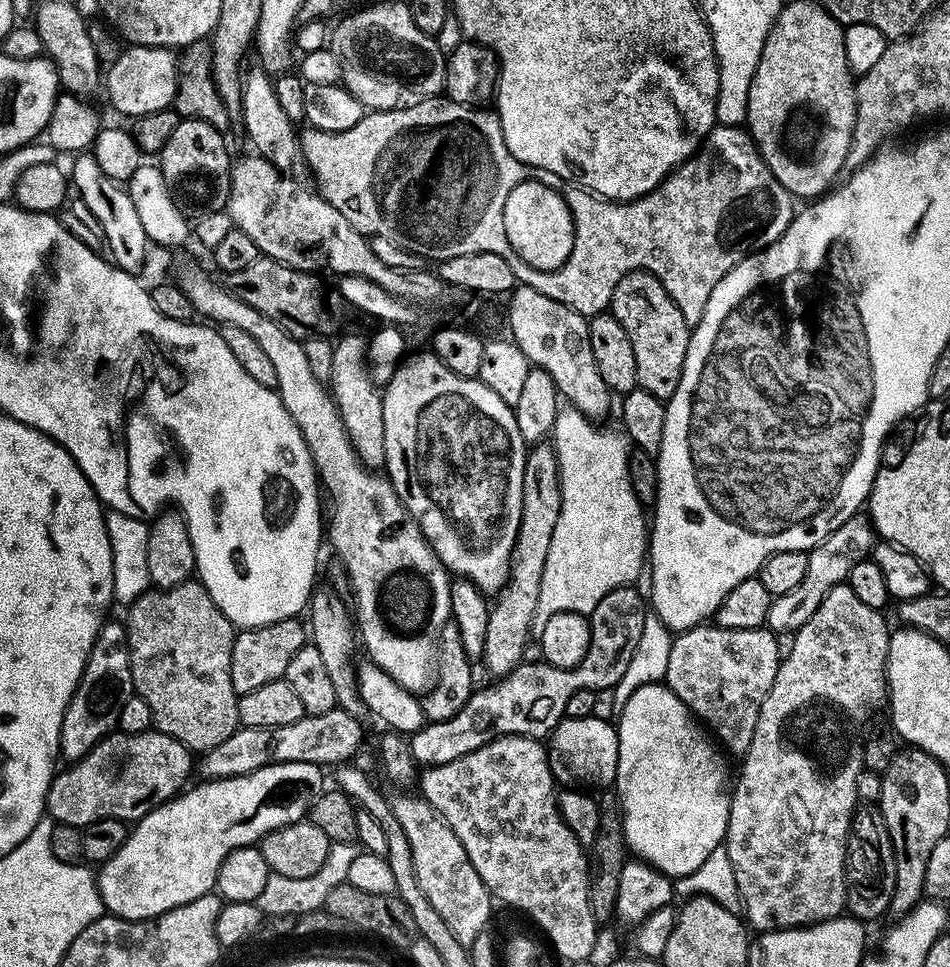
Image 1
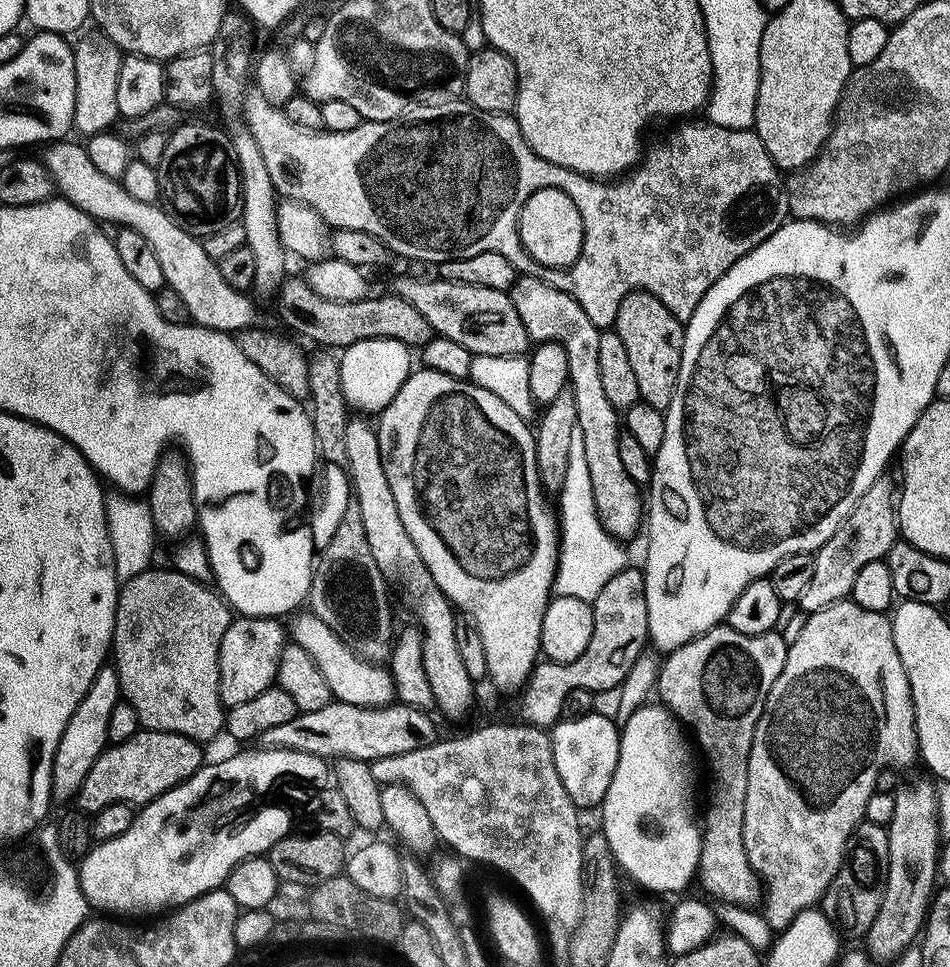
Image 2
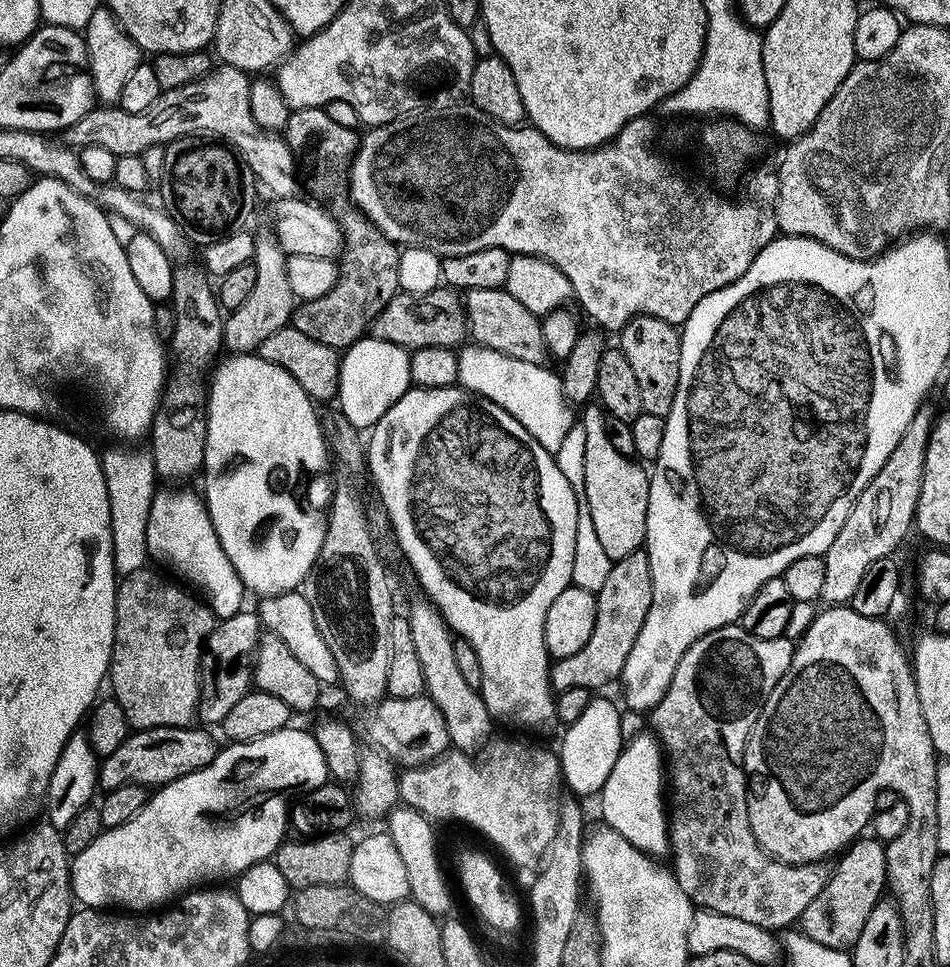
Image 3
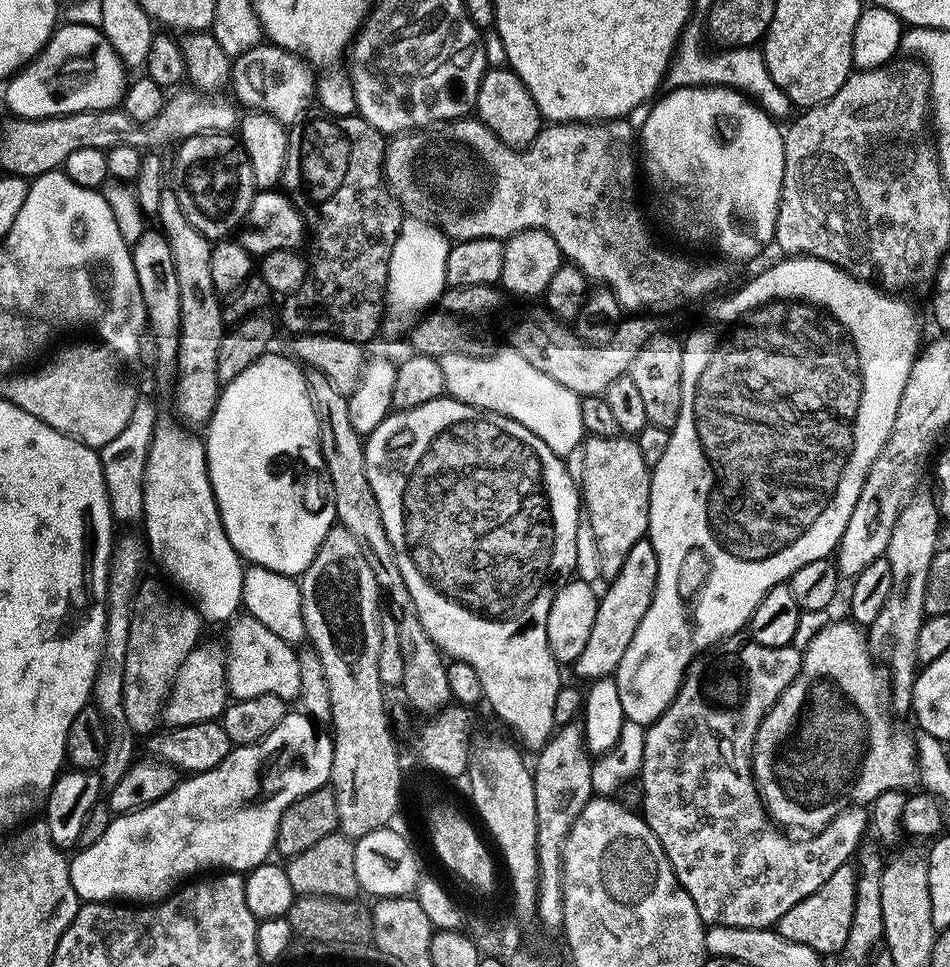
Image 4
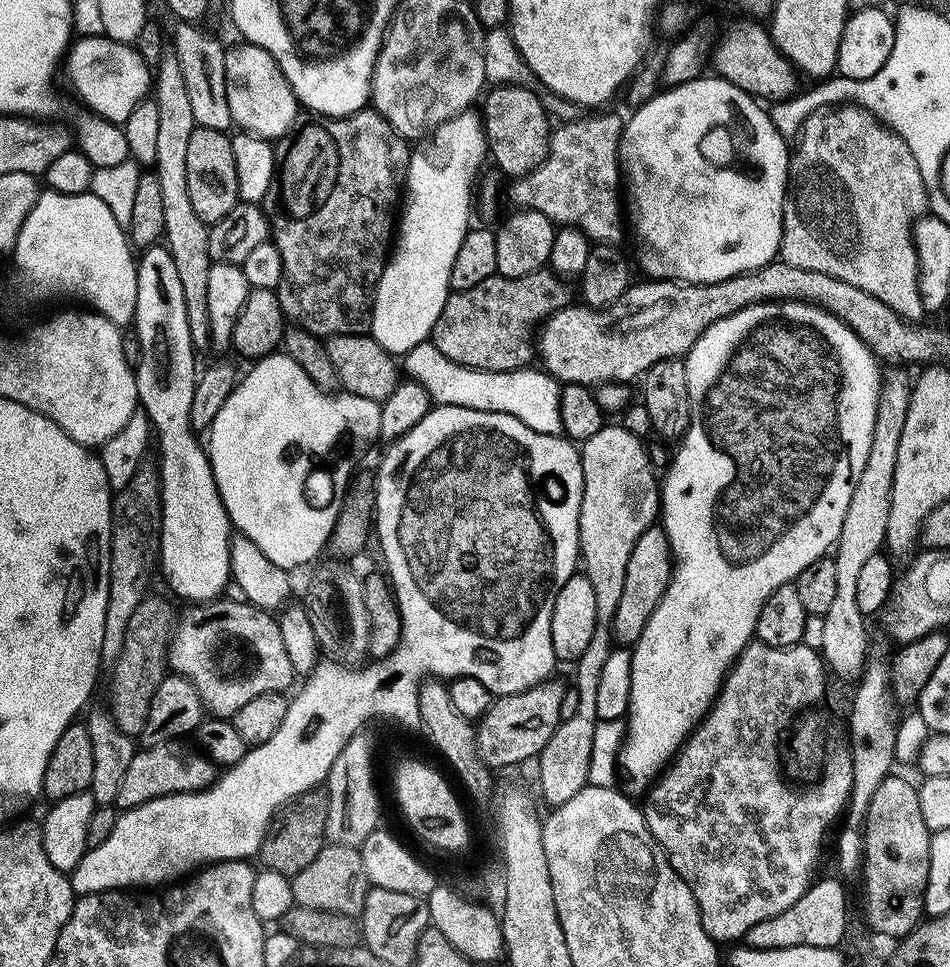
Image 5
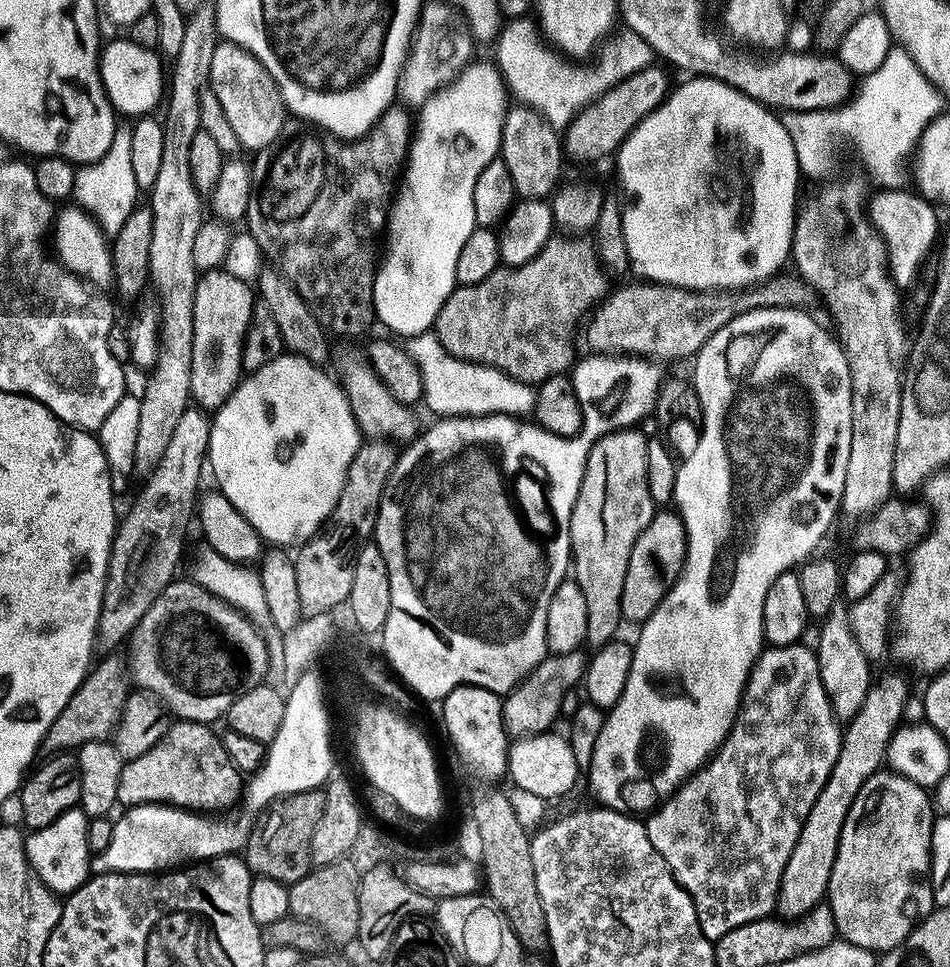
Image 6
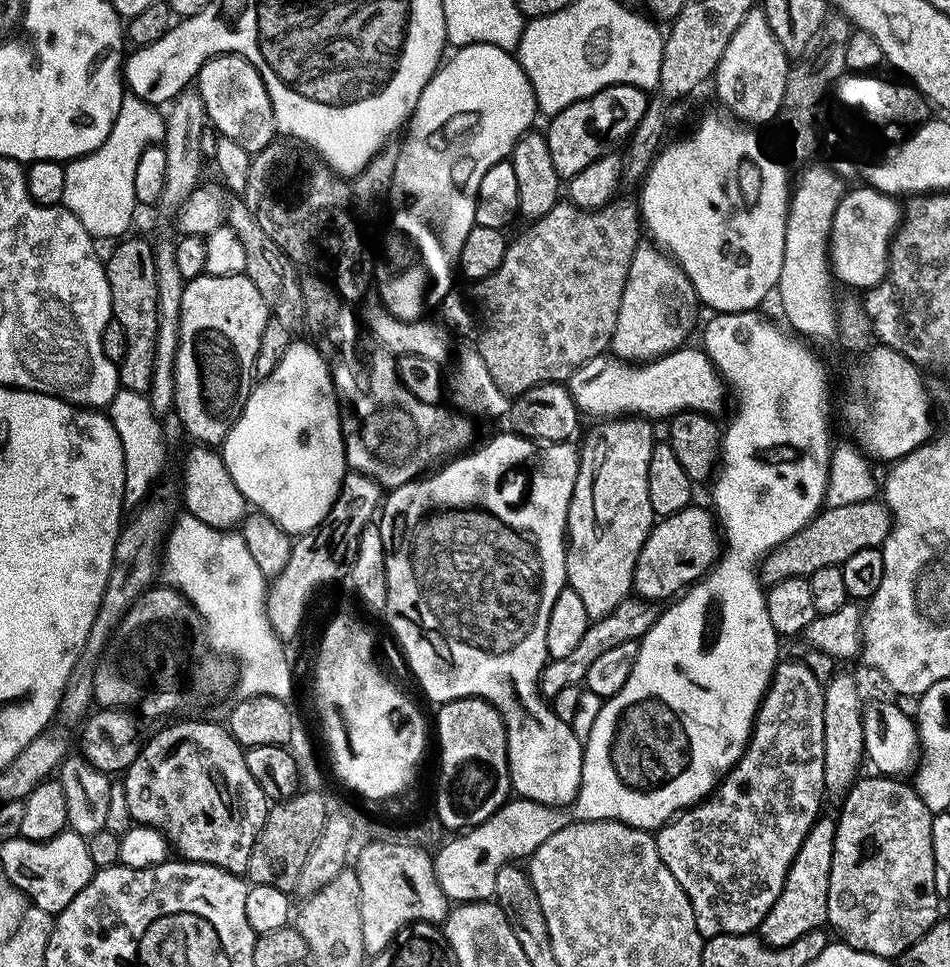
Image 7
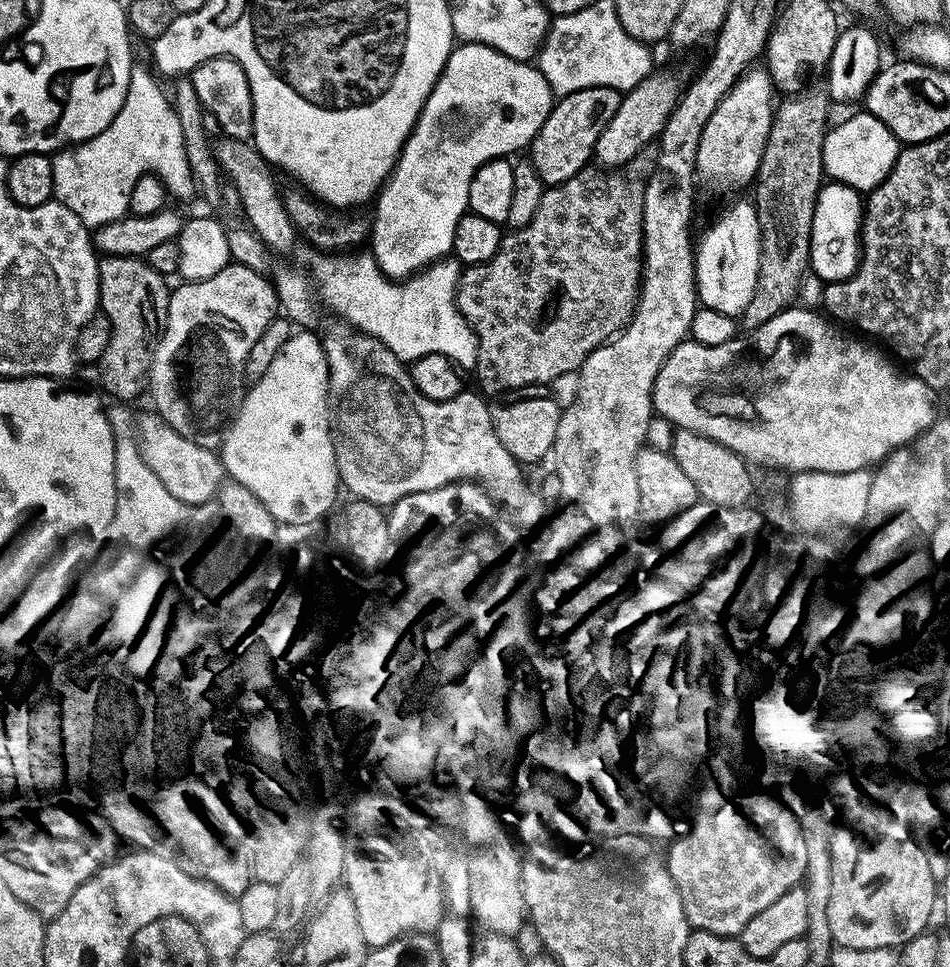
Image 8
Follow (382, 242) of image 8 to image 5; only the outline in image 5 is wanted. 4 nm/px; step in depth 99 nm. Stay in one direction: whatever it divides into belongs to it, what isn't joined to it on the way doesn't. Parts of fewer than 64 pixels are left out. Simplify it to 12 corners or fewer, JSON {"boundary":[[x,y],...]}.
{"boundary":[[472,110],[408,158],[370,335],[431,337],[488,138]]}

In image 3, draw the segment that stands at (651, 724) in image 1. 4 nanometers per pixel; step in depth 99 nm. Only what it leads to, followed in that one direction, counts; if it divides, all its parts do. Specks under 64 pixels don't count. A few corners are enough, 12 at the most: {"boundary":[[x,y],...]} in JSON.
{"boundary":[[625,743],[598,794],[603,823],[653,858],[669,851],[666,760]]}

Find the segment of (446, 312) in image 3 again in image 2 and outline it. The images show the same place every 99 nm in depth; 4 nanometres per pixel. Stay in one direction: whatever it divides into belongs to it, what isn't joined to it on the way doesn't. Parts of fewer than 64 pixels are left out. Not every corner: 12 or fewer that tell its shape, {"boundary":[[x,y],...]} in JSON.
{"boundary":[[285,279],[276,312],[324,350],[390,338],[409,346],[432,327],[395,294],[334,302]]}

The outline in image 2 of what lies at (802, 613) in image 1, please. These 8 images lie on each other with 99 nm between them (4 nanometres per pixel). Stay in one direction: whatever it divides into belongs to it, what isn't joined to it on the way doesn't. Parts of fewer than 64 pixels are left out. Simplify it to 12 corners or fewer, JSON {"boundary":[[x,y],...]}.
{"boundary":[[875,480],[814,553],[804,614],[849,599],[898,539],[898,488]]}

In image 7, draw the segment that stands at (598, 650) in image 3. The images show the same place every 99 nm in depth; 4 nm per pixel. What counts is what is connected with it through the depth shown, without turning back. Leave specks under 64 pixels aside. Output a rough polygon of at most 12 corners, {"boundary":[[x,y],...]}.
{"boundary":[[717,517],[653,523],[634,570],[639,599],[671,601],[721,555]]}

